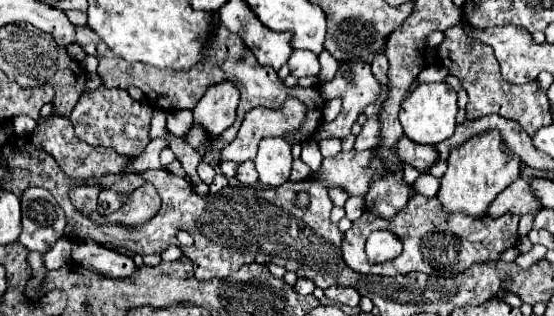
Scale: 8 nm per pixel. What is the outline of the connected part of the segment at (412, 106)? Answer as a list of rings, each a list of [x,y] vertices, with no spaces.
[[[422,83],[404,99],[398,119],[408,139],[422,145],[436,145],[454,133],[458,125],[456,115],[458,115],[458,101],[456,93],[448,83]]]

